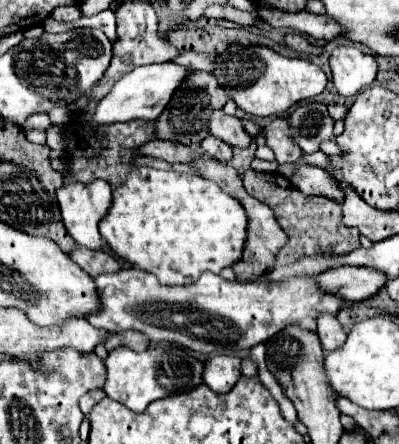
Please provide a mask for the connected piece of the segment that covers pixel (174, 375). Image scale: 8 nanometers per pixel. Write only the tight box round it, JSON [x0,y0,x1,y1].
[103,344,205,412]

